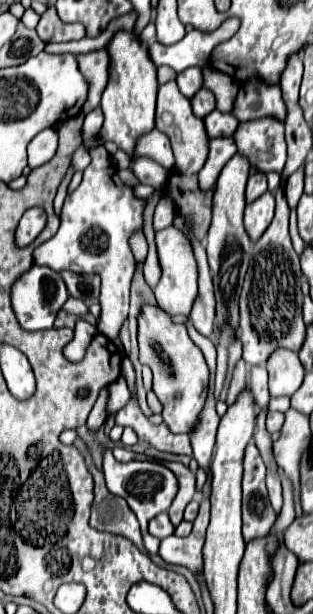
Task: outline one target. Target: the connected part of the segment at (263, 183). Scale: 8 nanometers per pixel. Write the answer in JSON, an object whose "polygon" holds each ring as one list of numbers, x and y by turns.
{"polygon":[[255,170,247,182,247,192,245,192,247,202,253,202,255,198,259,198,265,190,267,190,267,174,261,170]]}

